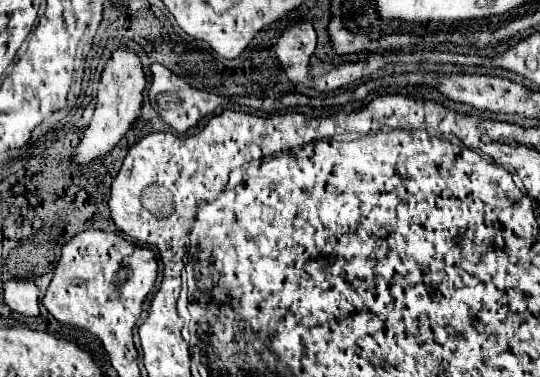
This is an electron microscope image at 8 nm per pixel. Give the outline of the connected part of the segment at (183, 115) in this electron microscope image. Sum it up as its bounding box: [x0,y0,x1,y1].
[148,63,222,133]

